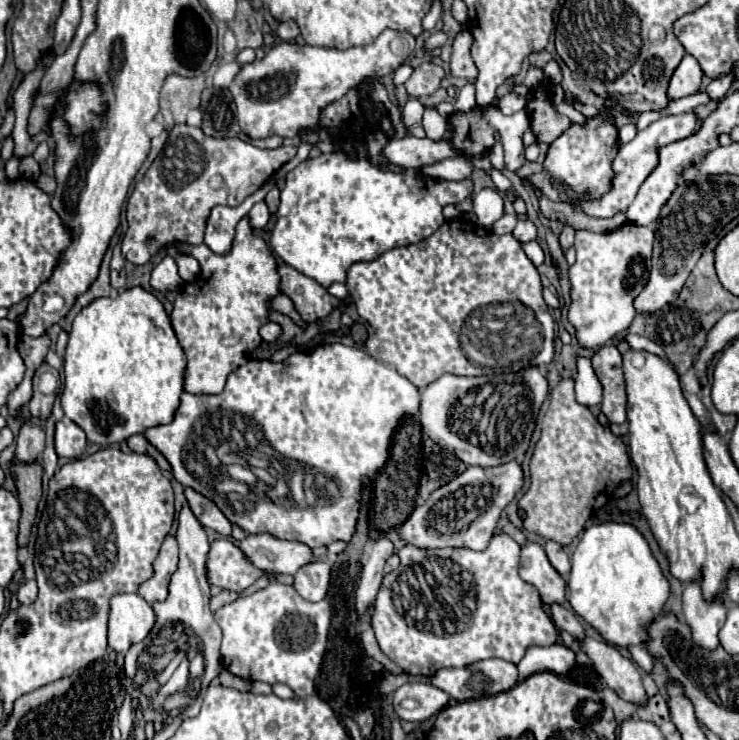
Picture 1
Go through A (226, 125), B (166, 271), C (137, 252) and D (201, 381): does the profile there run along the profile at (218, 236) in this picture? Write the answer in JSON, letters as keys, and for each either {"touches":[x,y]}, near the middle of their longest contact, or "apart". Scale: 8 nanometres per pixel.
{"A":"apart","B":"apart","C":{"touches":[222,205]},"D":{"touches":[231,243]}}

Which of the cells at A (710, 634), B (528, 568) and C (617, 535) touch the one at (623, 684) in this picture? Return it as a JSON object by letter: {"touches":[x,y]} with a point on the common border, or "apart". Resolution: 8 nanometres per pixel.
{"A":"apart","B":"apart","C":{"touches":[613,645]}}

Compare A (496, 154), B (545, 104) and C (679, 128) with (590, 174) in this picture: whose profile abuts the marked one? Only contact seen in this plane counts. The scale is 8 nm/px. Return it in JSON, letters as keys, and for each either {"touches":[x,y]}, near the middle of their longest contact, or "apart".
{"A":"apart","B":{"touches":[561,133]},"C":{"touches":[612,182]}}

